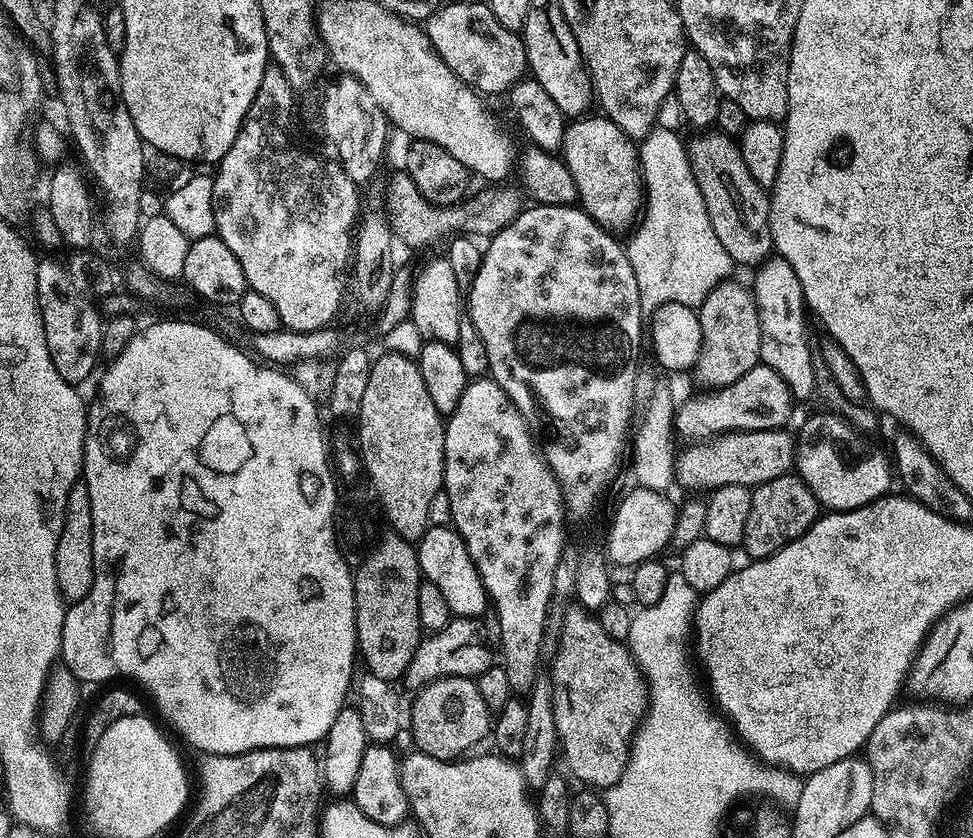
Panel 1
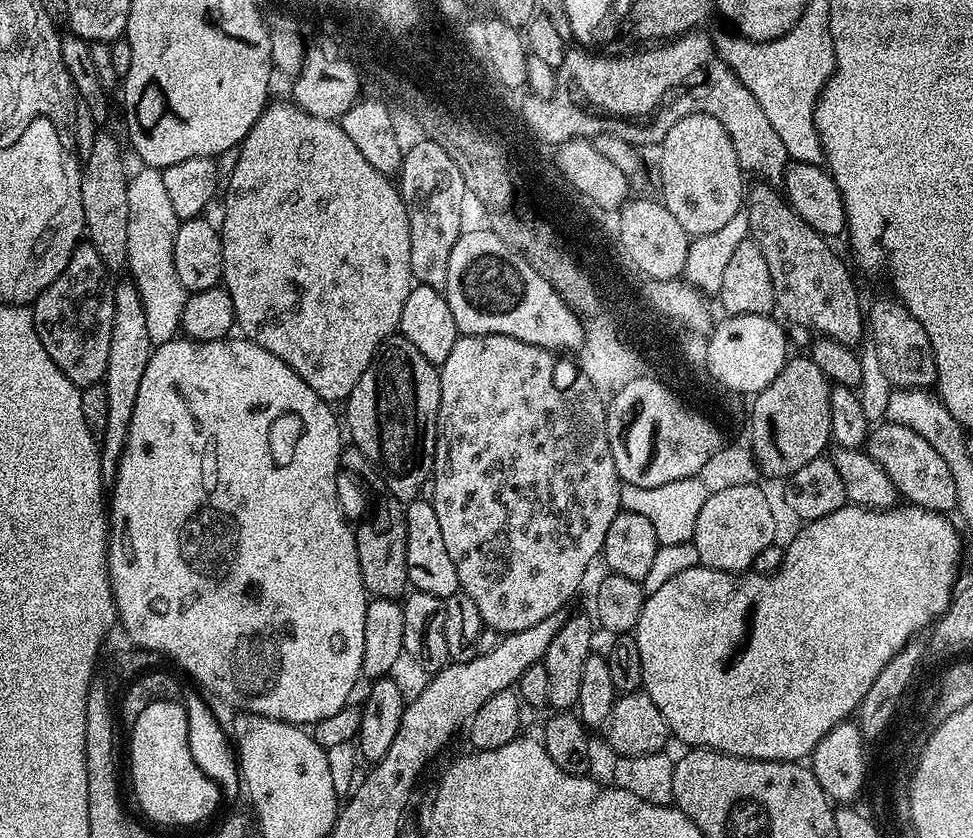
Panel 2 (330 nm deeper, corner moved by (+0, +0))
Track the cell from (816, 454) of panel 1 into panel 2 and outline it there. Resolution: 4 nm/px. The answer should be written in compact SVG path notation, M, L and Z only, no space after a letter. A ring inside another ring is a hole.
M889 422L881 428L873 427L866 441L866 451L880 463L882 470L894 482L897 493L904 496L909 505L925 508L931 512L951 513L956 508L956 496L953 475L946 466L946 461L930 446L921 434L906 426Z

